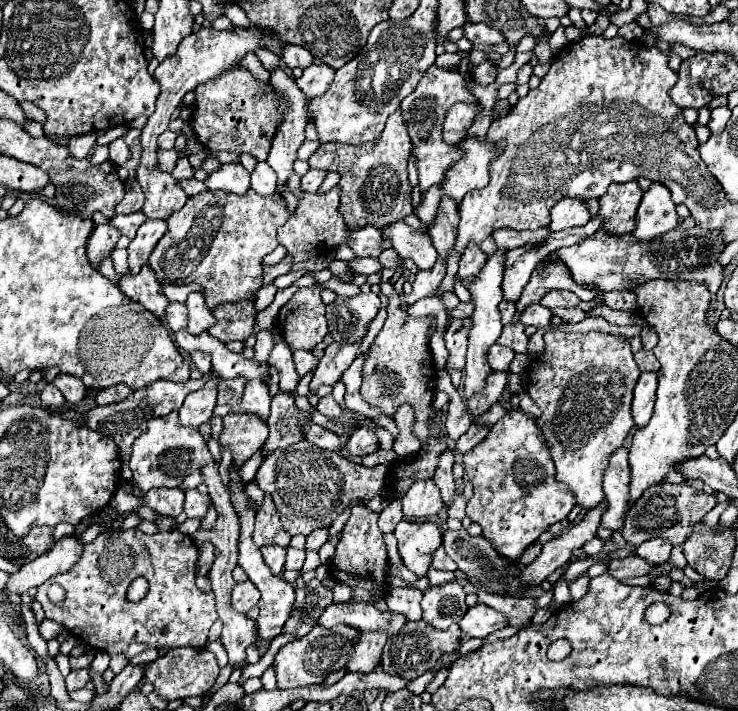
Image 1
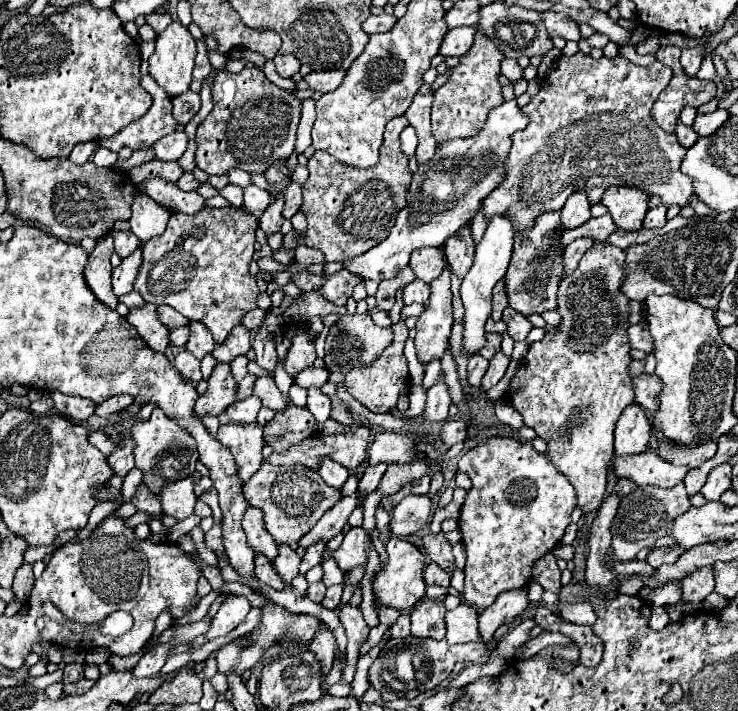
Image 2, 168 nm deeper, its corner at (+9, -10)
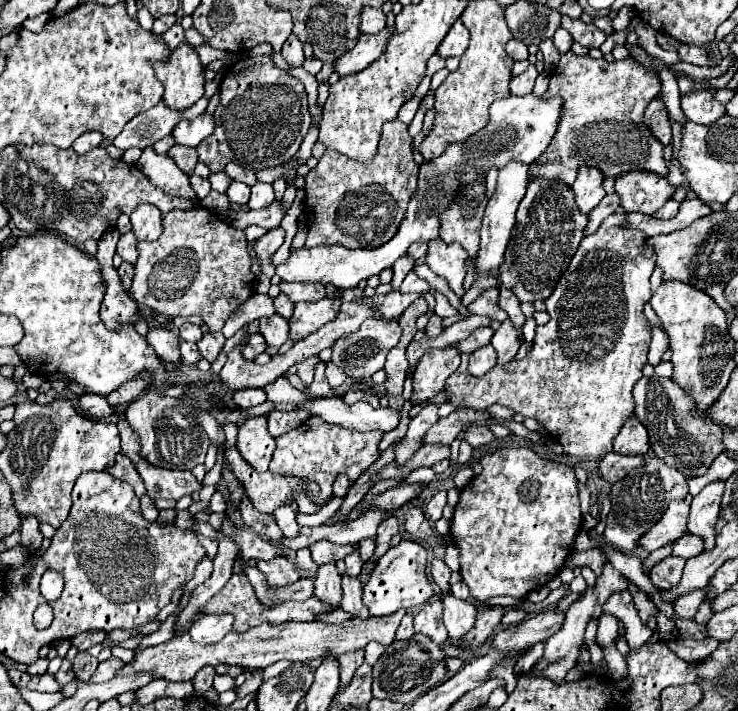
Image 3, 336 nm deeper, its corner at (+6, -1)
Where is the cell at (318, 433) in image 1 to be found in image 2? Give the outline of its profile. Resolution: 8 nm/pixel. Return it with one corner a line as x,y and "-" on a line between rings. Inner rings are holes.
323,459
323,463
319,463
319,475
323,477
323,481
335,489
341,489
343,483
347,481
349,473
343,465
335,463
333,459

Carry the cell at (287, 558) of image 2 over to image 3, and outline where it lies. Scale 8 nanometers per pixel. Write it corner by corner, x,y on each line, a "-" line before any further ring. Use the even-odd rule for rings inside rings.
278,506
278,510
274,510
274,518
280,526
280,530
284,532
284,536
294,538
298,534
298,522
296,522
296,512
290,506

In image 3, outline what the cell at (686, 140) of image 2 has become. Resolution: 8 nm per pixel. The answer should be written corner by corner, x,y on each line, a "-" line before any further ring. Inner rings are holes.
662,68
658,70
658,76
660,76
660,82
662,82
662,98
664,98
664,104
670,112
670,116
680,124
684,126
686,124
686,118
682,114
682,108
680,108
680,90
678,90
678,80
676,80
676,74
668,68

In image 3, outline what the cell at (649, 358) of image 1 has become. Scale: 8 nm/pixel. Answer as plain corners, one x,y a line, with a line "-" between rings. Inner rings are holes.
640,378
634,386
636,410
634,416
646,426
650,436
650,448
668,466
686,474
686,478
704,476
722,448
722,428
708,418
694,414
694,400
670,378

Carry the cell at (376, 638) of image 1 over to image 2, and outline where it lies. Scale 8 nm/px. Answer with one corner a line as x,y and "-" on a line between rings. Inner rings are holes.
343,605
341,607
341,615
339,615
343,627
345,627
345,635
347,635
347,665
355,665
359,659
359,649
365,641
365,637
369,635
369,627
361,615
361,611
357,607
351,605

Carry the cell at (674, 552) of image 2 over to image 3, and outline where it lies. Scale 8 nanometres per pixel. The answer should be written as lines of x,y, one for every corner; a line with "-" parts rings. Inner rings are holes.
686,534
674,542
674,556
692,558
692,556
698,556
702,552
704,552
704,540
698,536

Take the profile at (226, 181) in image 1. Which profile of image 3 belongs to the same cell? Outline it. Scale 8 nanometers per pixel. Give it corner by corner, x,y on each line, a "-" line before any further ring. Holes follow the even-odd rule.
234,182
234,184
228,188
226,194
228,194
228,200
230,200
230,202
244,206
244,204
248,204
250,188
248,188
246,184
242,184
242,182

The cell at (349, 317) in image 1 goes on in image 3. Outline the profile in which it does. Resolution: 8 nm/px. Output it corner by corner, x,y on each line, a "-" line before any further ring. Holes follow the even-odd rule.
366,320
362,328
354,334
348,334
346,338
340,338
332,348
332,362
346,372
348,378
354,380
370,380
374,372
384,368
386,354
392,350
402,336
402,328
396,320

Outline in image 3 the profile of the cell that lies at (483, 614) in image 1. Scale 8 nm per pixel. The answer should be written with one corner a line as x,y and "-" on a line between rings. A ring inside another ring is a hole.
444,596
444,616
442,622
452,640
460,640
476,620
476,606
466,600
458,600
456,596

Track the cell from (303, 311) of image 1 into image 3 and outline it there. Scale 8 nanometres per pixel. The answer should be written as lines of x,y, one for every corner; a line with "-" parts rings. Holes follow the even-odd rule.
308,358
308,360
304,360
304,362
300,362
296,368
298,368
298,376
300,376
300,380
306,384
306,388
310,386
310,382
312,382
312,376
314,376
314,366
316,366
316,362
318,362
320,358

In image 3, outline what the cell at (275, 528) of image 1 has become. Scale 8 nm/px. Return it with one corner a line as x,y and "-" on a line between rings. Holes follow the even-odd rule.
242,498
242,506
238,506
242,520
248,528
252,528
252,532
256,532
260,538
270,540
270,542
278,542
282,538
282,532
278,530
278,524
274,522
272,514
262,514
258,510
254,510
252,502
248,498

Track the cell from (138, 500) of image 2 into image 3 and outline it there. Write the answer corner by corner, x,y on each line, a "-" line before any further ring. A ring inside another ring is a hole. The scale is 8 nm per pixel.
118,454
114,466
106,466
106,472
110,472
114,478
118,478
118,480
122,480
122,482
128,482
138,496
146,494
146,488
144,488
142,480
140,480
136,468
132,466
132,462
130,462
126,456

